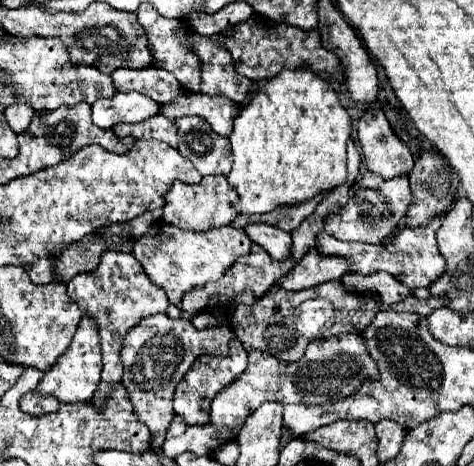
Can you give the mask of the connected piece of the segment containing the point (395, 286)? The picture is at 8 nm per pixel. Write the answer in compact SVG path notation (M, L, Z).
M374 273L372 277L348 277L348 275L344 275L342 277L344 287L348 287L348 281L352 281L352 285L364 285L364 289L368 285L376 285L376 289L380 289L382 301L386 305L398 303L398 301L414 295L412 289L408 289L406 285L400 285L394 277L388 277L388 273Z

